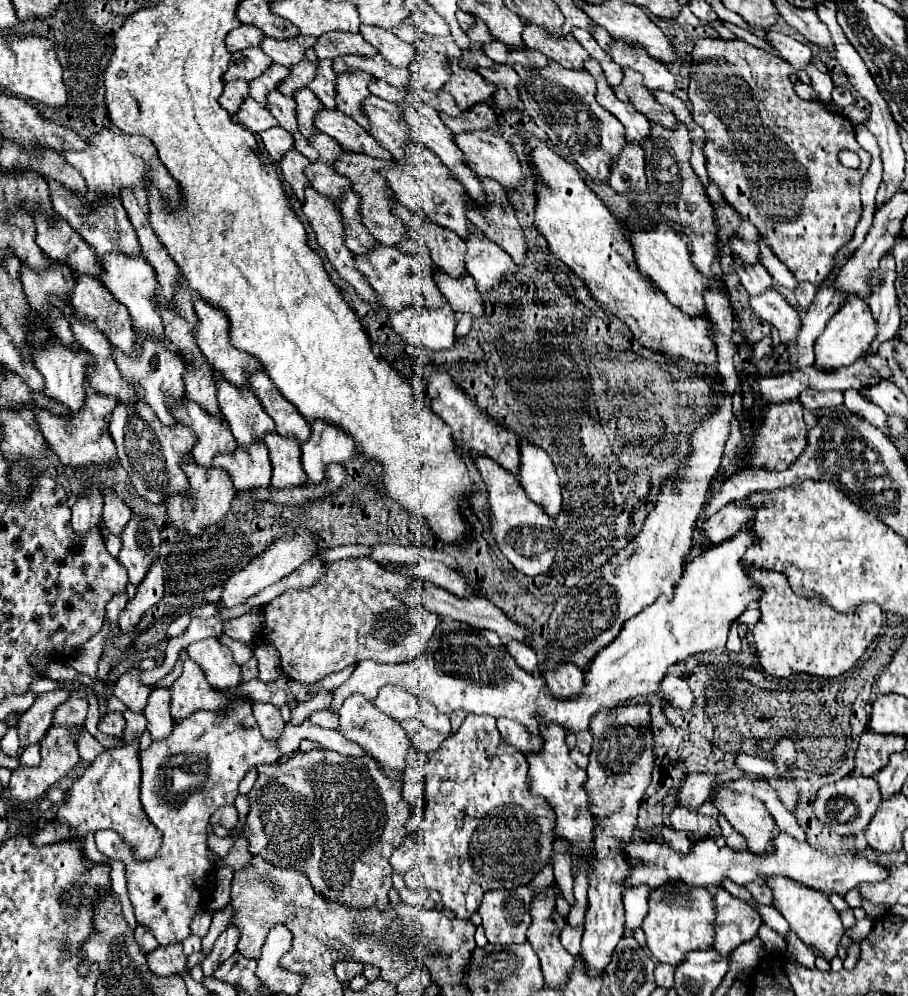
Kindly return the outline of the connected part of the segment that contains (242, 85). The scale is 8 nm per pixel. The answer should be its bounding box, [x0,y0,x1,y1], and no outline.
[218,80,248,116]

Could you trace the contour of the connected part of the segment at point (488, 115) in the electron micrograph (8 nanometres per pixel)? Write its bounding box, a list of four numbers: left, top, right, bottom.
[440,102,496,134]

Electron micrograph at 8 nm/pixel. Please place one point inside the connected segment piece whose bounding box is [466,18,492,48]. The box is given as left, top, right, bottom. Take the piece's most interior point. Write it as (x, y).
(479, 33)

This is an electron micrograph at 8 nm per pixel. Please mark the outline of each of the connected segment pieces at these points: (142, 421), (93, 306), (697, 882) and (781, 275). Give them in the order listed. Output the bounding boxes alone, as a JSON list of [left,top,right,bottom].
[[108,384,196,504],[68,272,134,354],[624,834,888,894],[759,240,798,290]]

